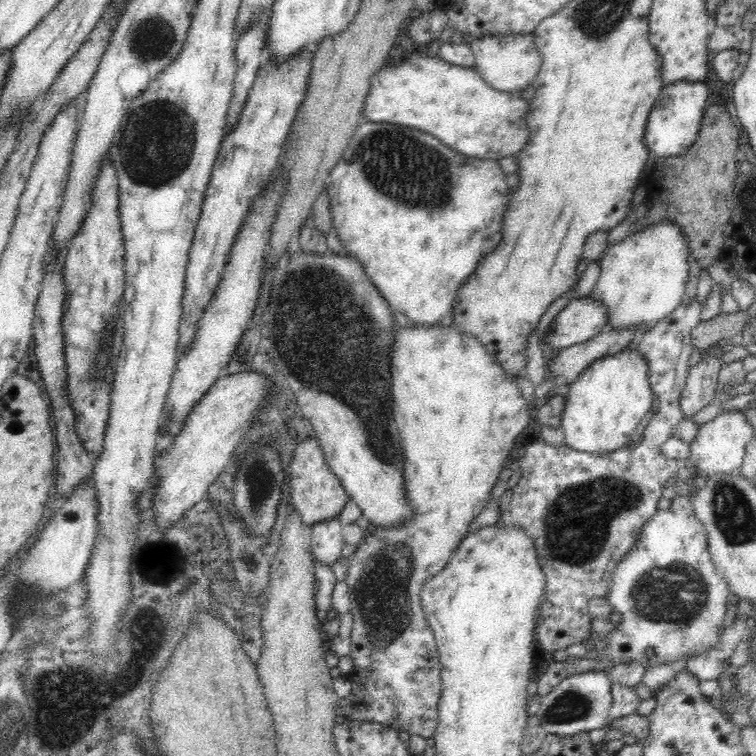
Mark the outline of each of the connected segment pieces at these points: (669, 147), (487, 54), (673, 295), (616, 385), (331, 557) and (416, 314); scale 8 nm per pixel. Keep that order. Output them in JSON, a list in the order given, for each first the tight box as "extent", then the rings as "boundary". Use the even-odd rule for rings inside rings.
[{"extent":[644,81,708,159],"boundary":[[[678,81],[662,87],[656,102],[650,108],[644,128],[644,145],[648,153],[656,159],[673,157],[694,144],[707,106],[706,98],[708,98],[708,86],[703,81],[695,83]]]},{"extent":[468,33,543,92],"boundary":[[[533,33],[488,34],[468,42],[475,56],[474,67],[488,86],[500,92],[523,91],[536,79],[543,61]]]},{"extent":[586,222,690,332],"boundary":[[[670,222],[652,224],[645,230],[626,236],[622,242],[609,244],[604,254],[596,262],[601,269],[598,281],[586,296],[602,303],[602,307],[606,309],[606,324],[603,328],[608,332],[622,332],[622,330],[630,330],[629,328],[638,330],[637,328],[642,325],[654,325],[661,318],[668,317],[673,310],[676,310],[683,302],[684,286],[689,278],[690,253],[688,251],[682,230]]]},{"extent":[561,351,652,455],"boundary":[[[621,351],[595,360],[578,375],[565,395],[561,416],[564,445],[575,451],[600,455],[615,451],[633,439],[638,422],[652,404],[652,392],[646,375],[648,365],[636,351]]]},{"extent":[310,516,345,566],"boundary":[[[338,516],[311,525],[310,548],[322,566],[342,563],[340,551],[345,545],[342,525]]]},{"extent":[325,121,512,326],"boundary":[[[370,121],[358,124],[342,158],[330,171],[328,181],[325,184],[325,191],[330,200],[333,228],[336,229],[338,239],[340,239],[348,256],[362,264],[362,269],[368,272],[367,275],[370,276],[372,284],[380,290],[380,294],[384,298],[388,298],[392,308],[396,308],[398,312],[404,312],[414,322],[424,326],[437,324],[436,322],[444,314],[448,314],[452,310],[452,306],[457,300],[458,289],[474,274],[474,270],[477,270],[478,264],[486,258],[485,256],[498,248],[498,244],[502,242],[502,222],[506,218],[510,198],[512,198],[512,190],[506,182],[506,173],[502,171],[498,161],[462,156],[462,154],[454,152],[452,148],[444,146],[442,142],[438,142],[434,136],[418,132],[416,128],[394,126],[394,124],[378,124]],[[382,156],[386,156],[386,168],[380,168]]]}]

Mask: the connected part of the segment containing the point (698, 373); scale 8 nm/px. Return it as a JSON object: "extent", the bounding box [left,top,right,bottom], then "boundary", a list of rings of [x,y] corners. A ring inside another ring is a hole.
{"extent":[680,355,720,419],"boundary":[[[710,355],[694,367],[689,368],[687,383],[680,397],[683,418],[692,419],[699,410],[712,402],[717,402],[720,359]]]}

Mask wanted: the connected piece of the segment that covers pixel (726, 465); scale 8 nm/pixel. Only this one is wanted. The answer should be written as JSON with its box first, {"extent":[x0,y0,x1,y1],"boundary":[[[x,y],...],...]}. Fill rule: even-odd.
{"extent":[689,410,753,478],"boundary":[[[739,410],[724,412],[711,422],[698,427],[698,434],[689,444],[691,456],[699,478],[710,476],[730,476],[732,471],[740,470],[746,445],[752,440],[753,428]]]}

